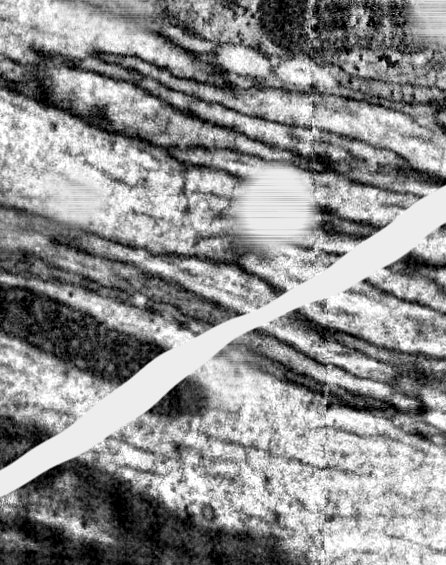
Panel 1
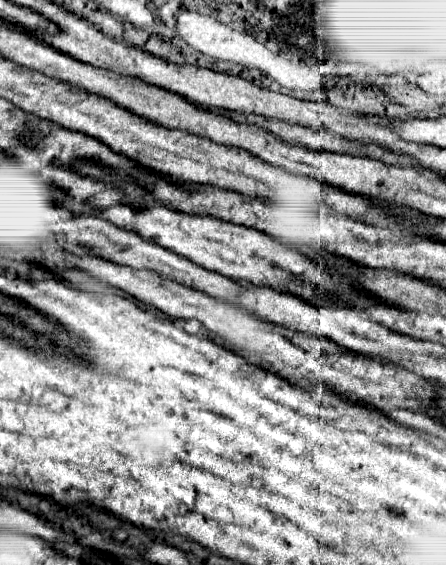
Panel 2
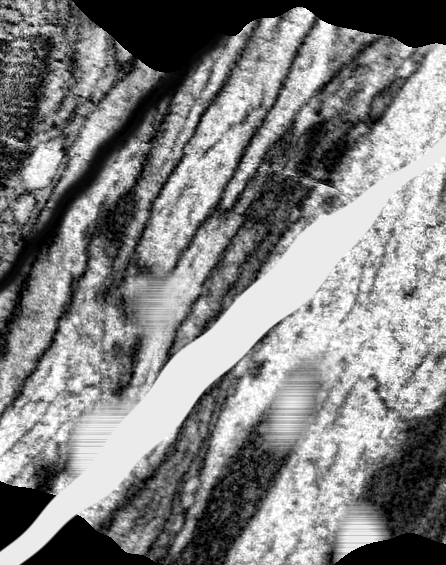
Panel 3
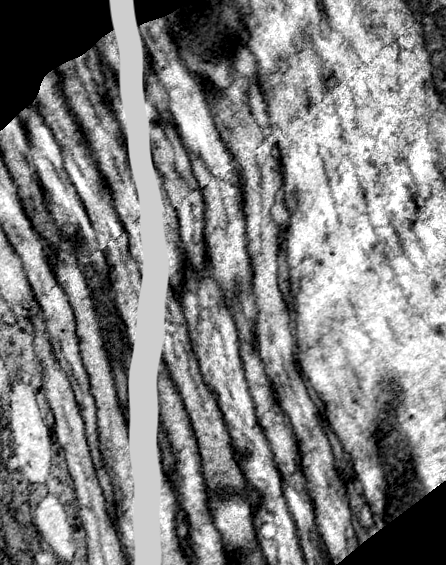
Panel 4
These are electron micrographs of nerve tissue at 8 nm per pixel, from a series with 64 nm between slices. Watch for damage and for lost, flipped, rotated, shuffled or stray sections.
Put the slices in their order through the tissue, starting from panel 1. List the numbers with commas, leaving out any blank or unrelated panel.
1, 3, 2, 4

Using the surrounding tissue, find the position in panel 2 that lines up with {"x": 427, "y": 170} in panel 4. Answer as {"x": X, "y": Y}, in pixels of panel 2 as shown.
{"x": 195, "y": 505}

